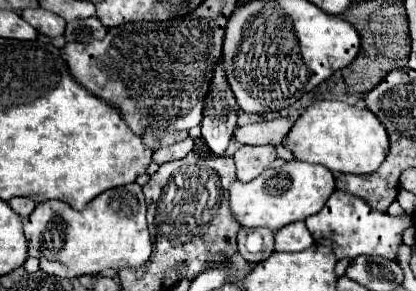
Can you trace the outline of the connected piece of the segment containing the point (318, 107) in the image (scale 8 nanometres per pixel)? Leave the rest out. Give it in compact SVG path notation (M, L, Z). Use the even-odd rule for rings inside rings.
M319 100L311 104L293 124L285 146L297 160L327 166L331 172L369 174L381 166L389 150L389 134L379 118L365 106L351 106L337 100Z

